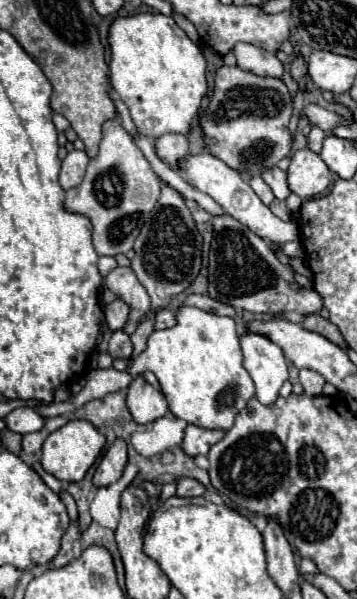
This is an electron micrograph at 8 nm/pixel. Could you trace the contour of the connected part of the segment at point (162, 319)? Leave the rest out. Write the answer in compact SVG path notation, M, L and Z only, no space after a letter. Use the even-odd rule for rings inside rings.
M160 309L156 313L156 329L168 329L176 325L176 315L170 309Z

